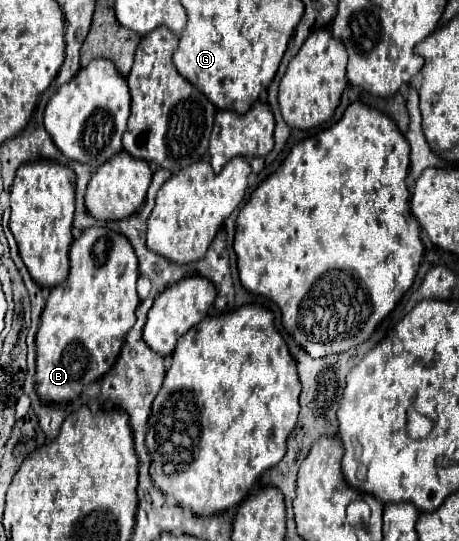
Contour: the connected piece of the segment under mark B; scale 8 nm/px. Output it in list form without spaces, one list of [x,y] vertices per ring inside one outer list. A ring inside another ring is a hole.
[[[90,227],[86,229],[70,247],[70,273],[68,273],[68,279],[64,285],[58,285],[52,289],[48,301],[46,301],[46,307],[42,311],[42,321],[40,321],[40,329],[36,333],[36,391],[40,395],[42,401],[46,403],[66,403],[70,399],[76,399],[80,397],[82,389],[94,381],[98,381],[102,375],[106,375],[114,361],[118,359],[118,353],[120,353],[120,347],[124,343],[124,335],[132,329],[134,321],[136,321],[136,307],[140,303],[138,299],[138,293],[136,293],[136,279],[138,279],[138,259],[136,259],[136,253],[130,245],[130,241],[122,235],[122,233],[116,233],[112,229],[104,229],[104,227]]]

